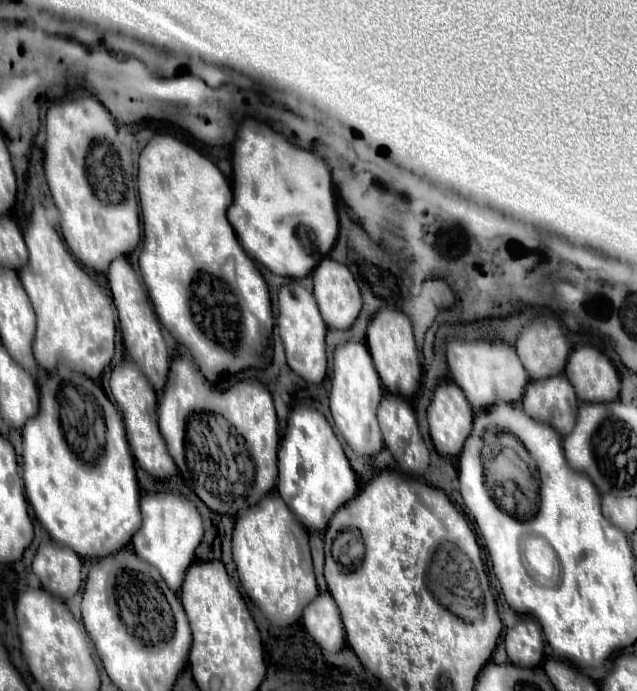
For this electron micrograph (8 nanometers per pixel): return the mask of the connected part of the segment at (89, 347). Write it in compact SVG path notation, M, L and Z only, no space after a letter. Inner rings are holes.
M37 201L33 205L31 217L27 221L27 227L23 231L27 249L29 249L29 261L23 271L19 271L19 279L33 303L35 315L37 315L37 331L33 339L33 355L39 363L39 367L51 371L59 363L69 363L75 371L85 373L93 381L101 377L103 369L111 363L113 351L115 351L115 335L117 335L117 325L115 325L115 307L113 307L113 297L97 283L97 279L67 251L61 235L49 225L45 219L45 207Z

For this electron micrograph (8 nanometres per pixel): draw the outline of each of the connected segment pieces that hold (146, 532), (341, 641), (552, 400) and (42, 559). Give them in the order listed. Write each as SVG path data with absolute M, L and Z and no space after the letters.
M153 491L141 497L141 515L143 523L131 539L133 549L143 561L159 569L161 577L171 587L171 591L179 591L183 575L187 567L193 563L195 549L203 539L201 513L197 505L179 491Z
M329 591L317 595L303 611L303 625L309 635L329 653L337 653L345 645L343 621L335 599Z
M565 375L543 379L543 383L529 381L521 403L533 419L551 423L561 435L567 435L573 429L579 399Z
M55 541L43 543L33 559L33 573L45 591L71 599L81 587L81 557Z

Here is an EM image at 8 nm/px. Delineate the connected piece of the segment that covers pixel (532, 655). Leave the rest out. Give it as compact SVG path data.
M521 617L515 627L505 633L505 649L509 661L519 667L535 667L543 659L543 637L539 625L531 617Z

